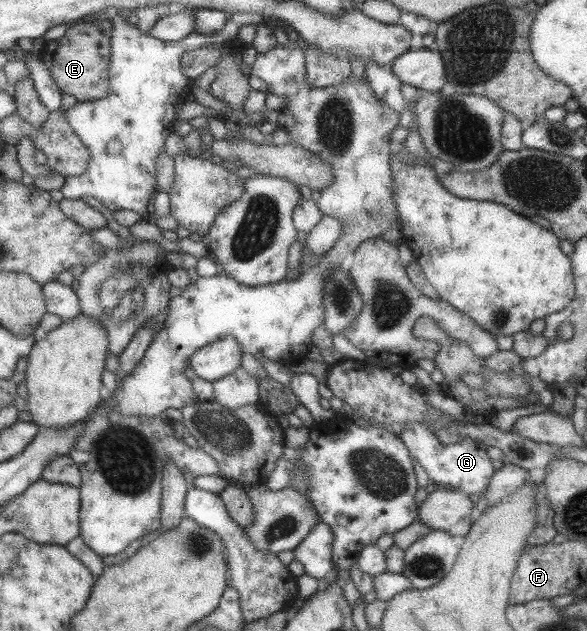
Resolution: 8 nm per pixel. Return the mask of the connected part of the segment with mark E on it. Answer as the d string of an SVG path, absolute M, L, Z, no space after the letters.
M107 19L69 24L57 42L45 41L40 52L39 58L54 84L62 93L75 97L78 103L94 102L108 94L111 29L112 22Z

